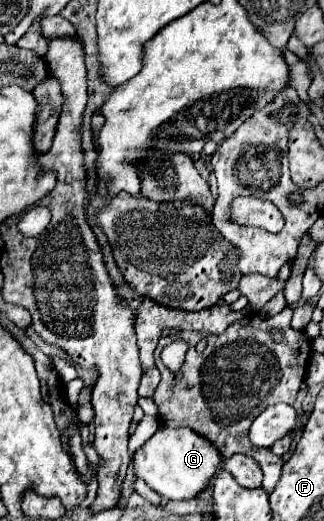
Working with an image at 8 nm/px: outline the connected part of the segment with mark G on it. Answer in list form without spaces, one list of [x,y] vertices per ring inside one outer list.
[[[165,427],[157,431],[133,457],[135,475],[143,479],[155,493],[169,501],[193,499],[199,493],[203,493],[211,485],[211,479],[219,473],[221,463],[223,457],[219,449],[211,441],[207,441],[205,437],[197,435],[187,427]]]

